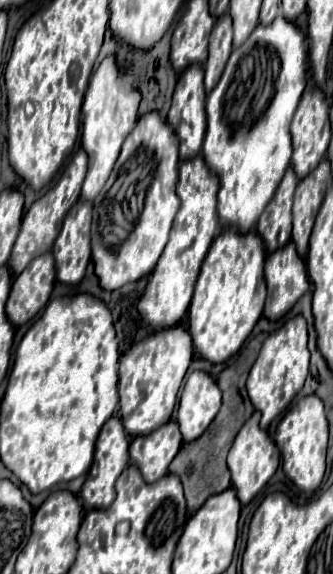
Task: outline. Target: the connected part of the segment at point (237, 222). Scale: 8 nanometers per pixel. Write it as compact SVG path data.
M275 17L269 25L259 23L249 39L231 51L219 83L207 95L203 157L221 181L217 213L223 227L249 231L289 167L289 125L307 83L307 57L305 35L293 21Z

